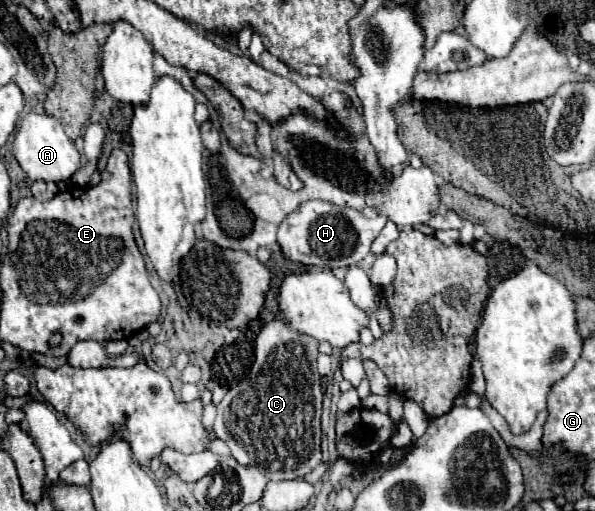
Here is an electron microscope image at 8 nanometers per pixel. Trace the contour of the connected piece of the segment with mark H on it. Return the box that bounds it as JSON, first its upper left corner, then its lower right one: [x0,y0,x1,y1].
[279,201,387,269]

